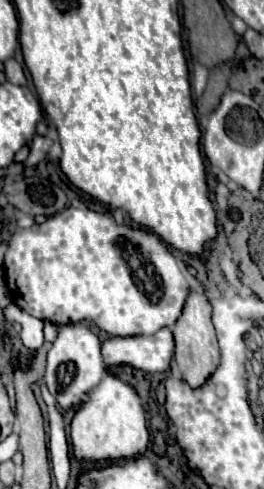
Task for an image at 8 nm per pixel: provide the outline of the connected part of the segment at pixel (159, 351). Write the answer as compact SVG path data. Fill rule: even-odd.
M164 327L148 337L110 337L100 349L108 369L128 365L146 373L164 373L172 359L172 333Z

